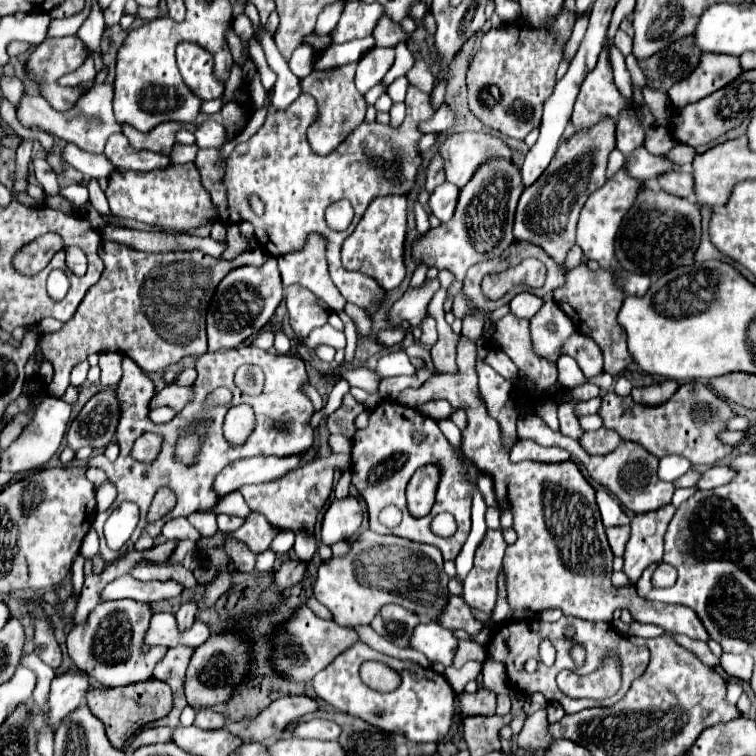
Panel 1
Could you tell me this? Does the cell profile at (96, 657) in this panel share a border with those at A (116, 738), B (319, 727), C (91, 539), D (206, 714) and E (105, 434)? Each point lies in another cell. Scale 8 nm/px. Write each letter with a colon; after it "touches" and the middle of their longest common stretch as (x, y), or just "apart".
A: touches (129, 684)
B: apart
C: apart
D: apart
E: apart

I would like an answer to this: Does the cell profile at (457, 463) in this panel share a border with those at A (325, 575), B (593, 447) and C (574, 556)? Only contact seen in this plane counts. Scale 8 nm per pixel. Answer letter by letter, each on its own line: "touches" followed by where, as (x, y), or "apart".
A: touches (410, 539)
B: apart
C: touches (473, 462)

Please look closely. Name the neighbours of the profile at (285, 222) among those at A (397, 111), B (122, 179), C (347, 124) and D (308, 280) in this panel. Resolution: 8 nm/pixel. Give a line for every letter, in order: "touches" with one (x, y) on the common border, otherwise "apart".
A: touches (403, 120)
B: touches (206, 190)
C: touches (313, 122)
D: touches (326, 260)

